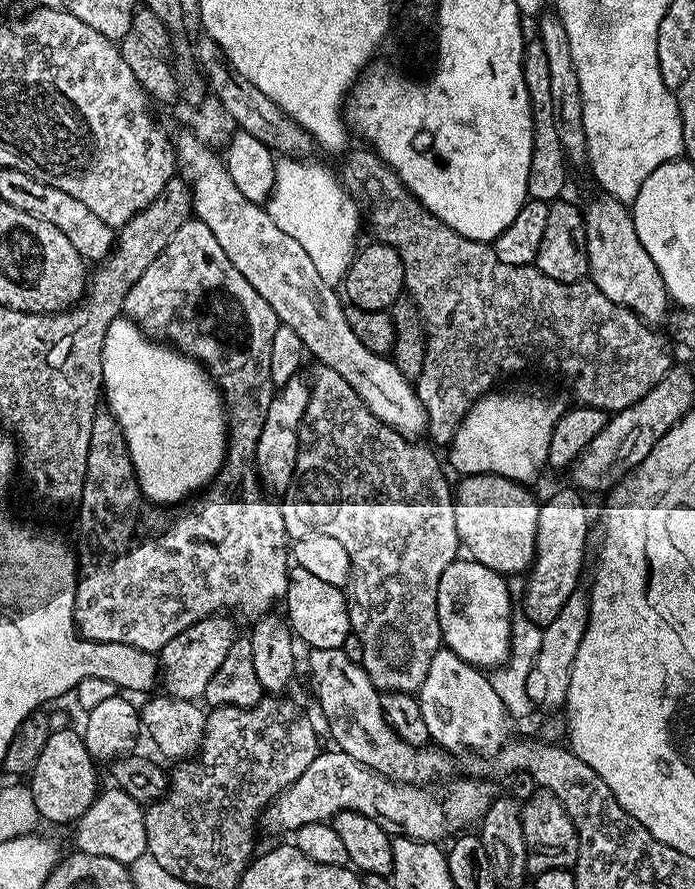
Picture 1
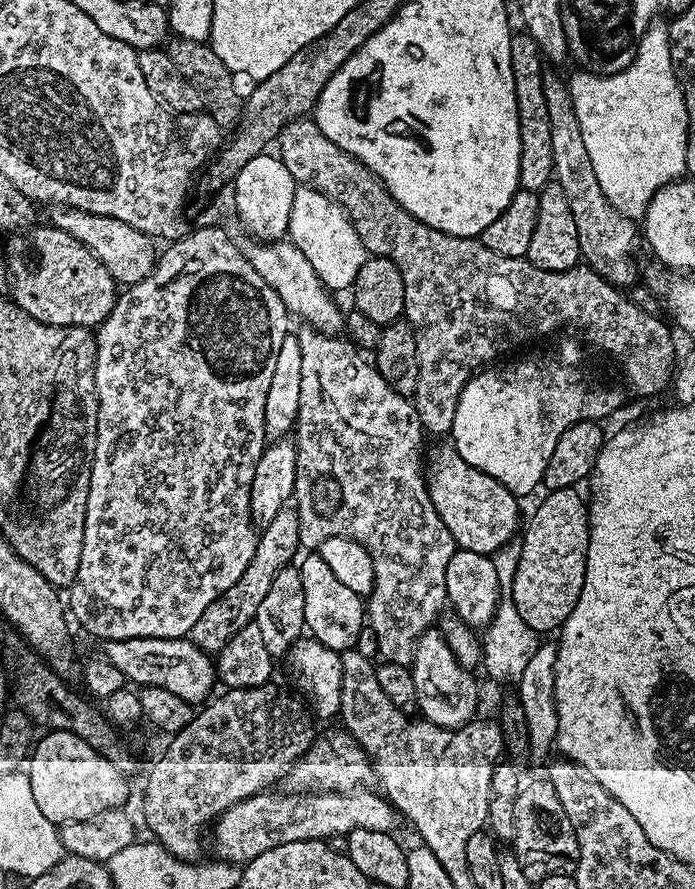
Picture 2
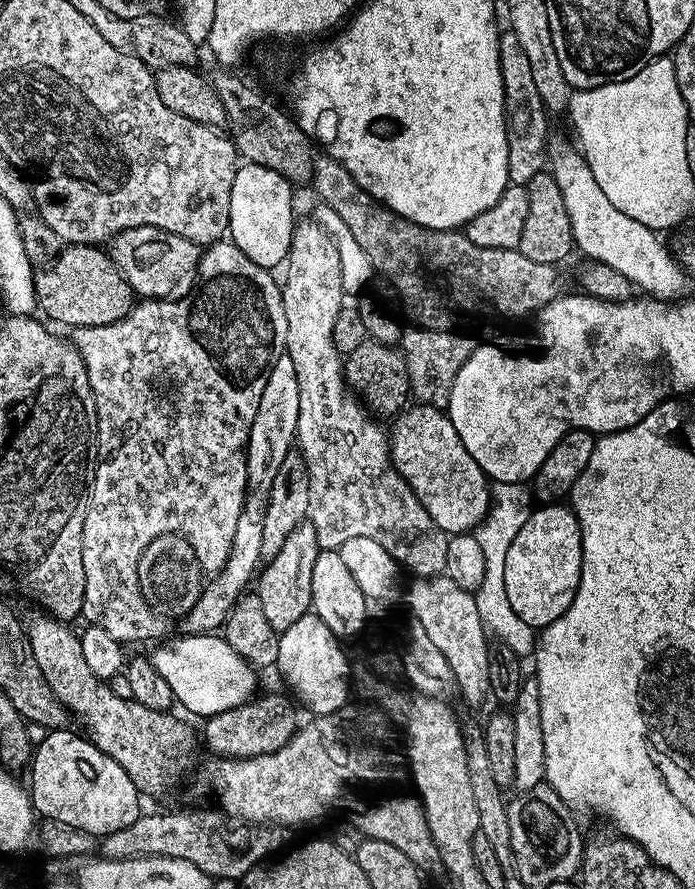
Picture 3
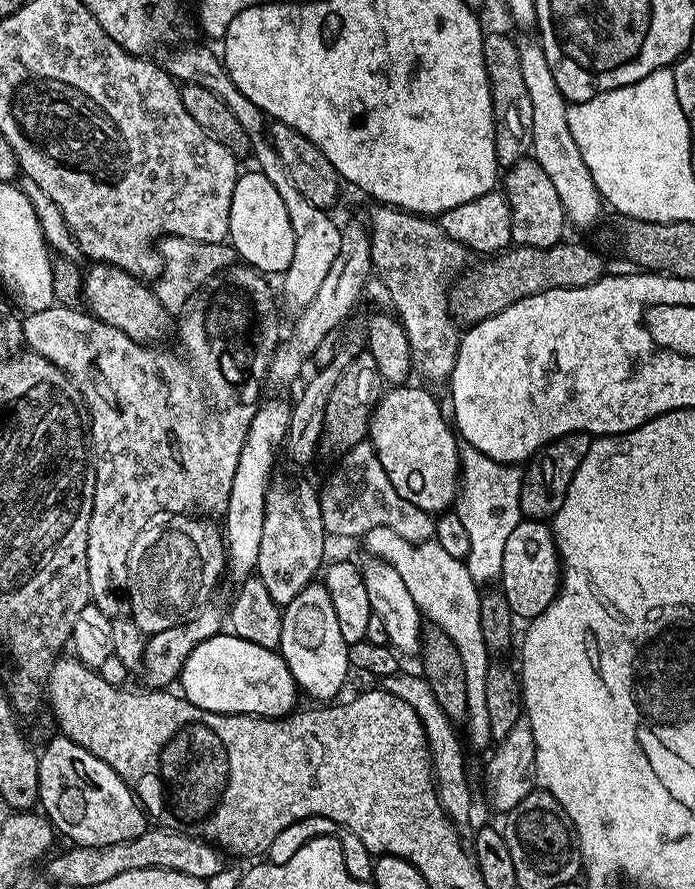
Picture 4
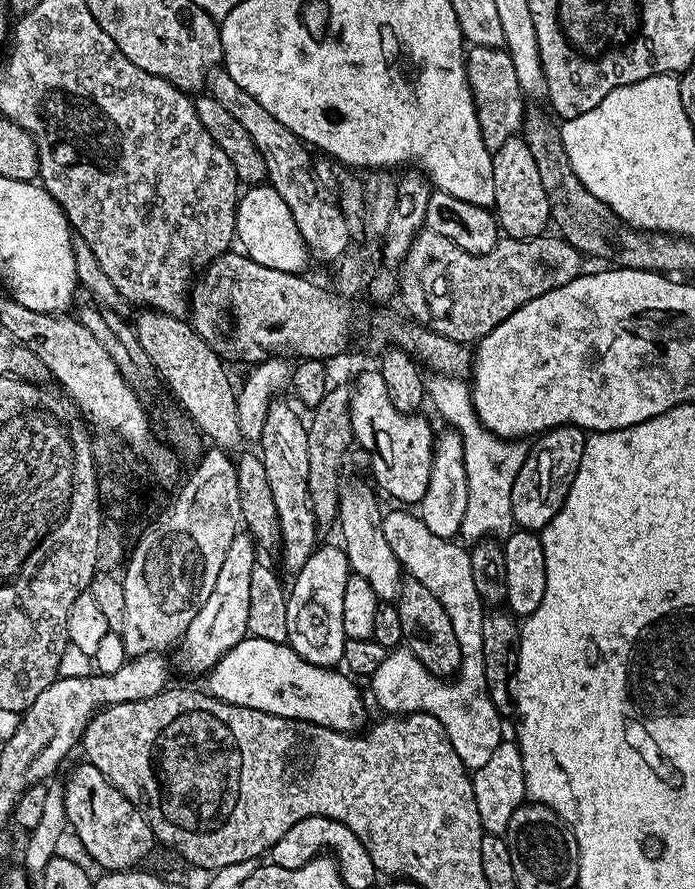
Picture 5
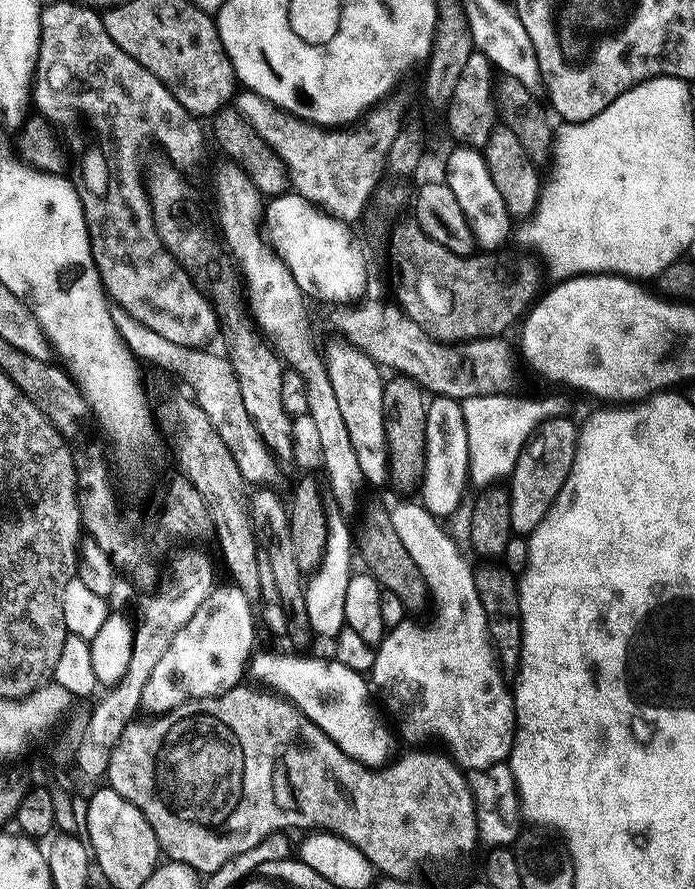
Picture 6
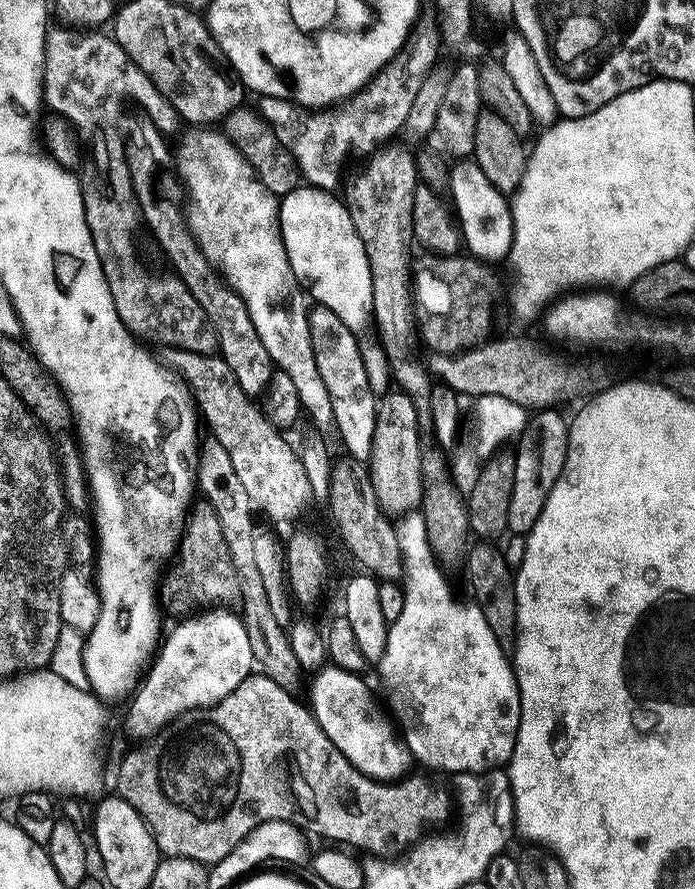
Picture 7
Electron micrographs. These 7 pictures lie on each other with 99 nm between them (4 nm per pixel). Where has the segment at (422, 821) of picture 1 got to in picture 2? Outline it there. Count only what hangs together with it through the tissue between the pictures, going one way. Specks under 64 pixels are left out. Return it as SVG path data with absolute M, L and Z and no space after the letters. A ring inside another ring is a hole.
M265 790L256 796L246 798L242 802L230 806L217 818L210 832L210 840L216 843L216 852L221 861L243 866L258 854L266 854L266 850L274 850L274 846L286 846L286 842L306 842L307 840L331 841L333 836L345 836L354 830L382 830L395 833L398 813L391 801L379 791L353 790L350 792L311 792L305 794L283 794L275 796L275 791Z

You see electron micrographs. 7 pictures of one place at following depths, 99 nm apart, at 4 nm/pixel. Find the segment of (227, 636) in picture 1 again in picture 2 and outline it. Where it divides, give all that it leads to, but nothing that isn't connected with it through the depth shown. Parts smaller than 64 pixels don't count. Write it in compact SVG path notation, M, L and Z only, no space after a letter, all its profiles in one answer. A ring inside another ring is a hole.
M285 506L278 510L278 514L268 524L263 525L262 531L256 538L256 549L254 558L250 558L250 566L246 566L246 574L230 586L206 610L202 610L202 618L194 622L190 639L192 643L198 645L202 651L209 654L218 654L242 630L242 626L253 623L258 614L258 605L262 603L262 598L266 598L271 584L274 582L274 574L285 566L291 565L297 559L296 551L301 551L299 540L299 522L295 507Z

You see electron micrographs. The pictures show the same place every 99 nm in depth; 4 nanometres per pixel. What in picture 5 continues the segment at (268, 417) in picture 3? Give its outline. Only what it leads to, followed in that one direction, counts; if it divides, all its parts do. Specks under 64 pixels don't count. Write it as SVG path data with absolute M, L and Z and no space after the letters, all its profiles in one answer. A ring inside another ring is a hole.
M237 534L230 543L230 550L223 559L222 570L219 571L218 580L210 598L202 606L189 628L184 632L184 637L179 641L180 664L188 672L201 672L207 674L216 667L225 652L234 650L238 642L248 636L248 619L250 618L250 570L258 562L258 549L253 543L252 536Z

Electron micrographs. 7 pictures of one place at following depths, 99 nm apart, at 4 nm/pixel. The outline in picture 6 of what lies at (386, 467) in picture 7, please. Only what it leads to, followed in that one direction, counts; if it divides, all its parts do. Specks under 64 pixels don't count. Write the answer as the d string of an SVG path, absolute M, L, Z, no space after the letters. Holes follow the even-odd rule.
M392 374L384 381L382 406L388 411L384 418L384 429L388 435L390 478L400 488L419 485L424 478L428 401L424 389L408 376Z

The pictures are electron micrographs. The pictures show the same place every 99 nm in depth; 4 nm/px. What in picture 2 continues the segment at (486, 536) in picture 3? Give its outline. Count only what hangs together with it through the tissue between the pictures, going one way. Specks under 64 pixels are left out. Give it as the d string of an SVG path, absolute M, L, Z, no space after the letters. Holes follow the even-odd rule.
M514 540L509 541L493 555L495 570L498 573L500 602L494 619L482 636L482 668L485 668L487 674L494 680L519 681L522 671L526 670L531 655L535 653L540 643L539 633L526 625L512 600L514 573L518 568L520 556L521 546Z

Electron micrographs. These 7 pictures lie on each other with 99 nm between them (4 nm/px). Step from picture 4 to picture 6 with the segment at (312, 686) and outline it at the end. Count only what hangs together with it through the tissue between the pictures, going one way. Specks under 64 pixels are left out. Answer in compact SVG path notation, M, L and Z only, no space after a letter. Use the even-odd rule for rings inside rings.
M332 494L324 498L324 508L327 514L325 553L320 565L307 579L304 592L311 633L332 640L345 627L346 589L354 575L354 567L352 568L352 534L347 515L338 506L336 497Z

